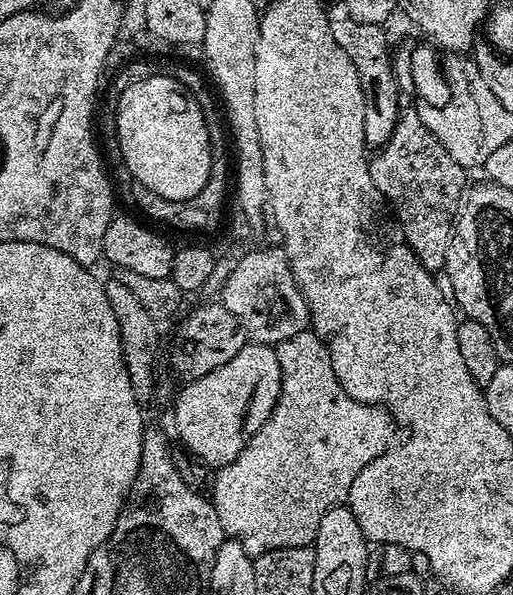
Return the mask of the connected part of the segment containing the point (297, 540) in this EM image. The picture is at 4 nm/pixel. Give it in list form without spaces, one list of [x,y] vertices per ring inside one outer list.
[[[309,329],[275,344],[278,365],[282,369],[282,389],[266,425],[246,440],[242,453],[215,472],[210,498],[222,521],[225,536],[238,540],[253,557],[274,549],[312,547],[322,517],[348,497],[354,477],[393,446],[394,420],[384,407],[359,403],[342,389],[330,361],[328,347]]]

